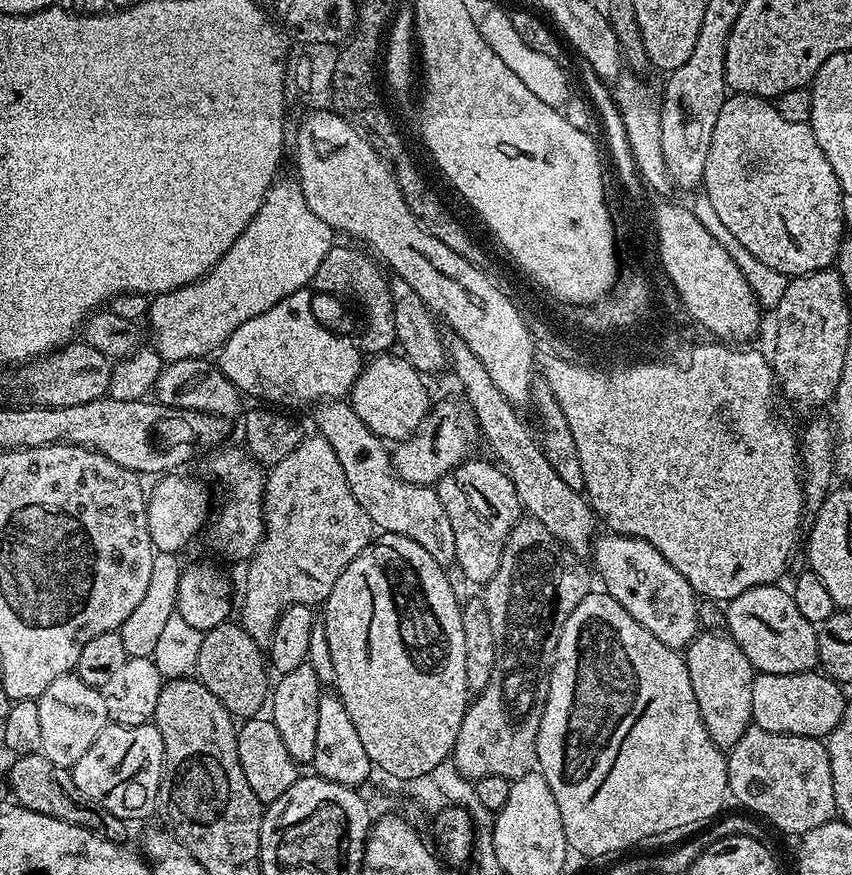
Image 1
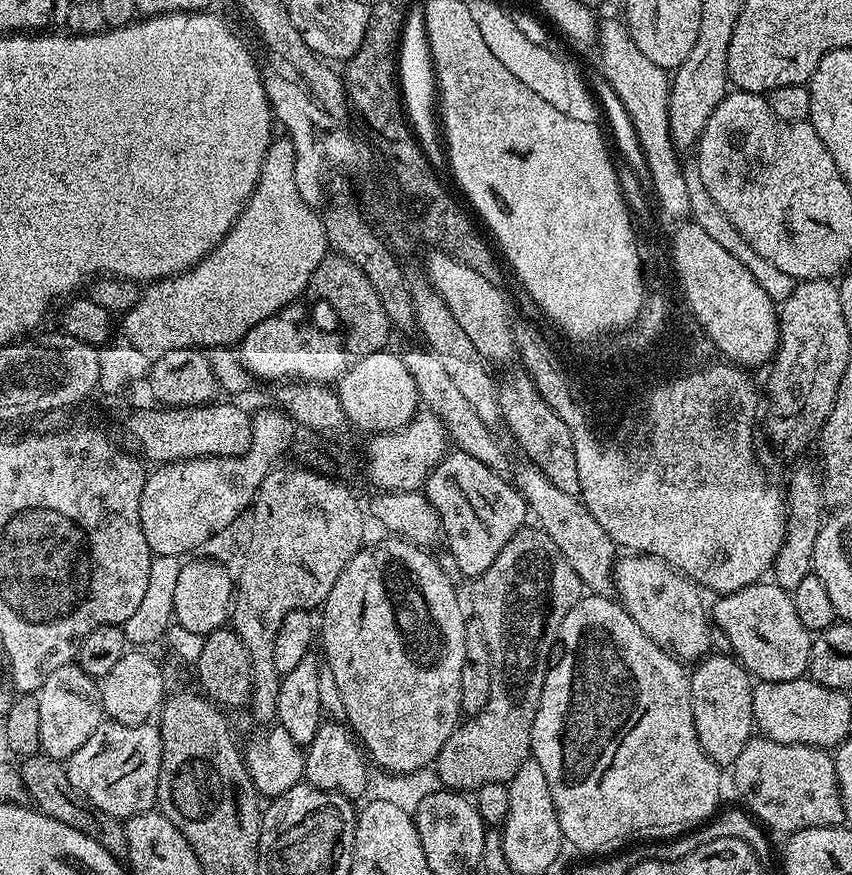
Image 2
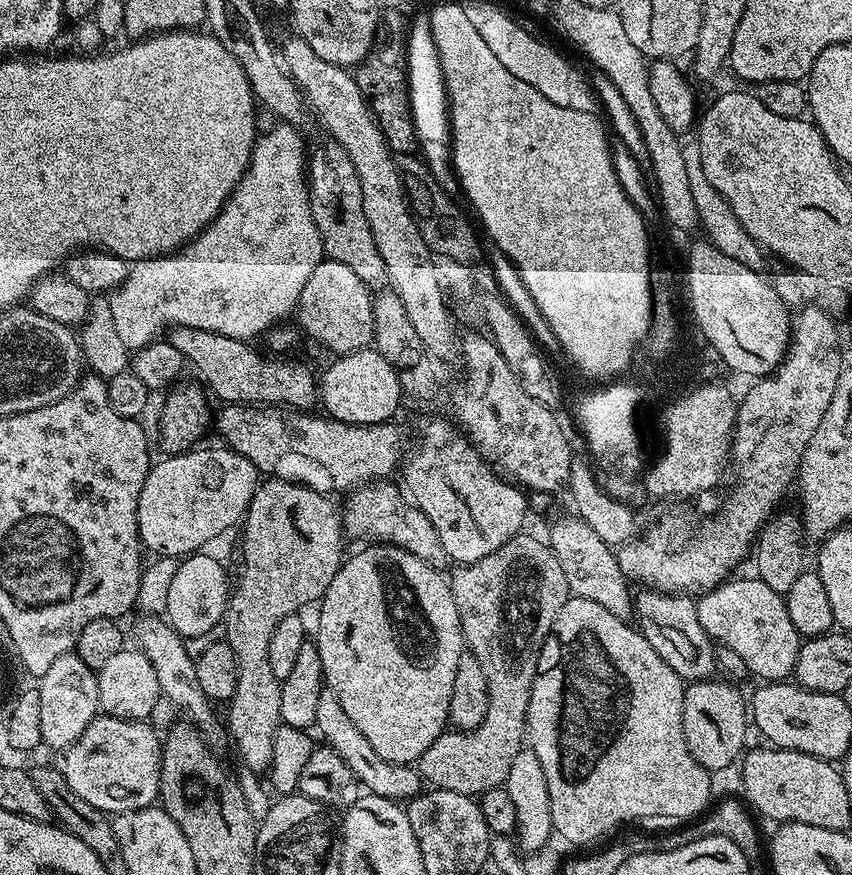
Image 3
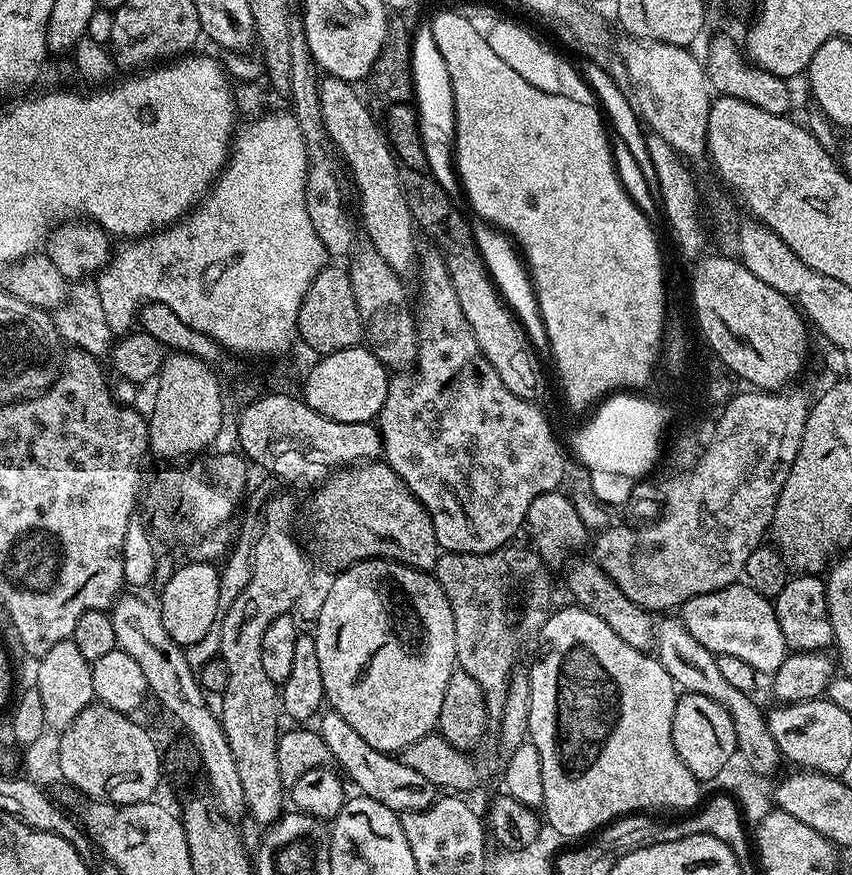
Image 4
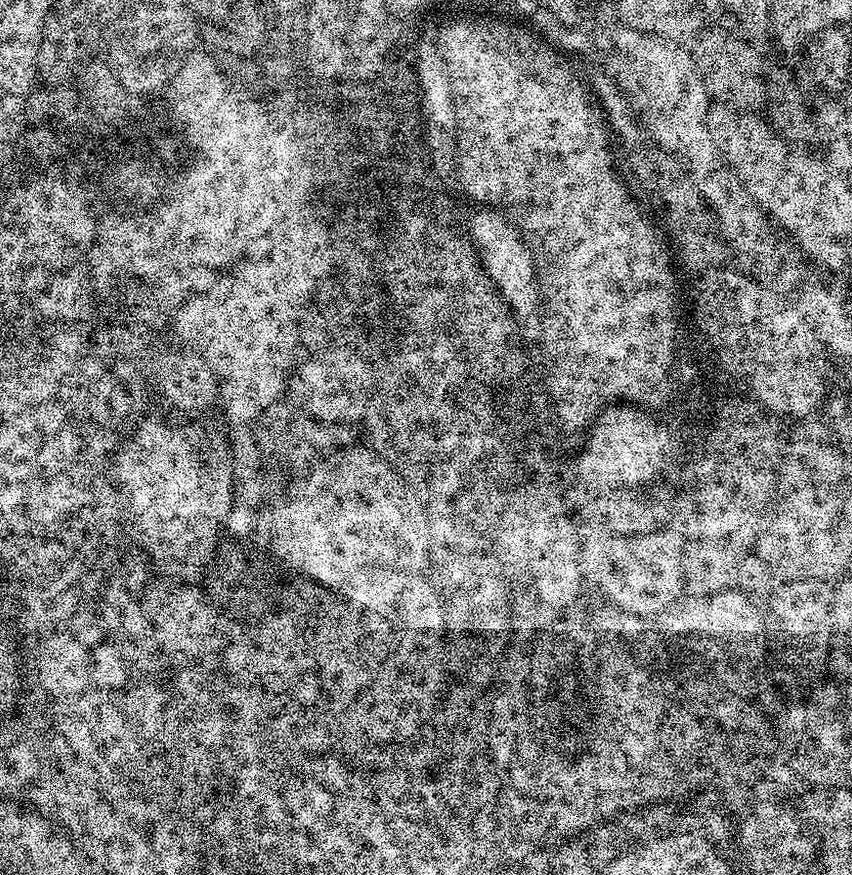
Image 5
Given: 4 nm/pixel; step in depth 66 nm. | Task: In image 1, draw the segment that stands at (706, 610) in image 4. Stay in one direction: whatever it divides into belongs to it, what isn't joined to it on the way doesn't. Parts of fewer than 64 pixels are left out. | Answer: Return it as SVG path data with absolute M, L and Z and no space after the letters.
M779 583L759 584L742 594L738 594L733 600L727 601L728 628L727 635L750 658L753 669L757 673L766 674L798 674L799 672L811 672L820 663L820 644L817 636L817 625L811 624L794 606L794 598L787 587L780 588Z

